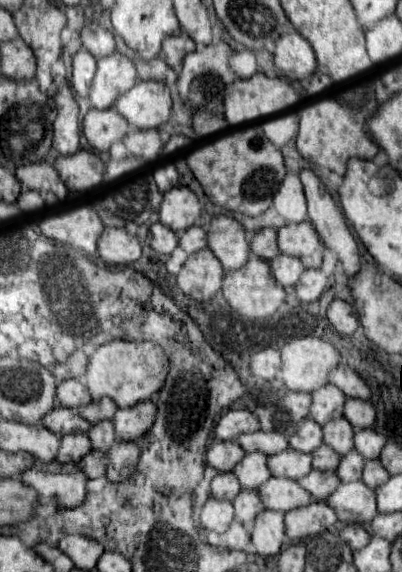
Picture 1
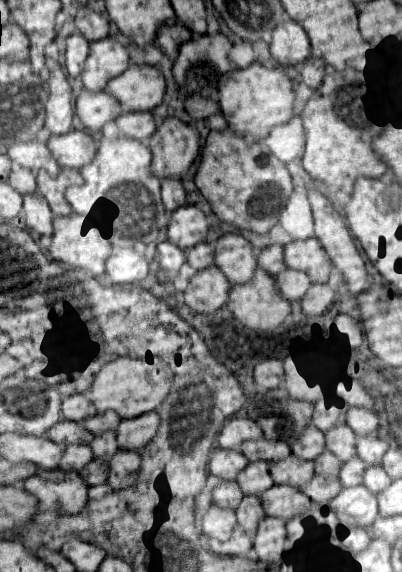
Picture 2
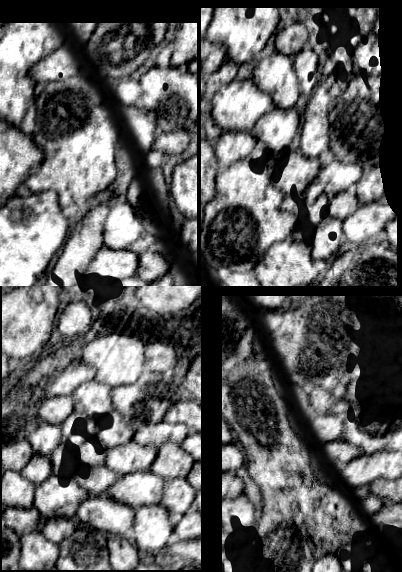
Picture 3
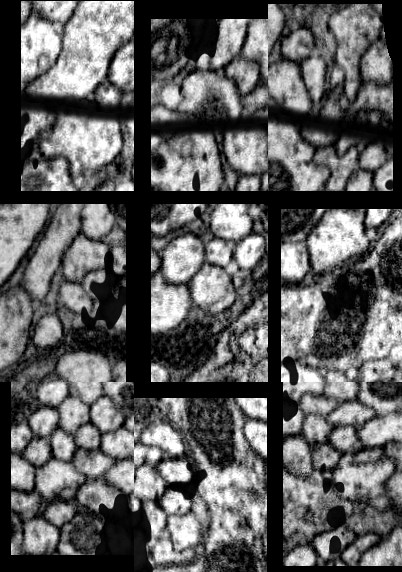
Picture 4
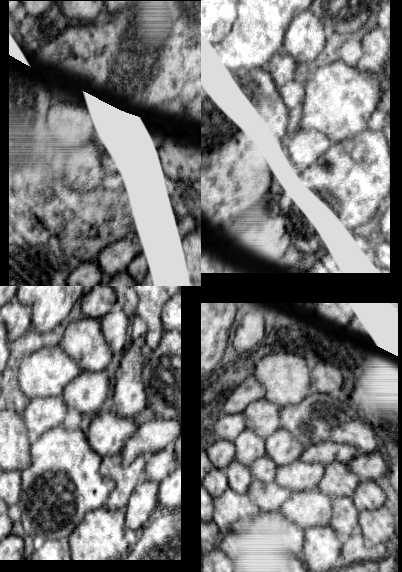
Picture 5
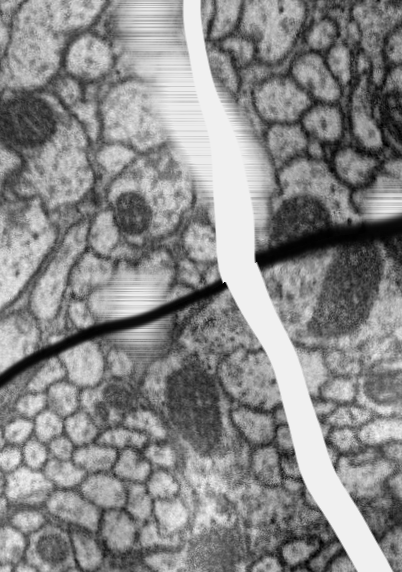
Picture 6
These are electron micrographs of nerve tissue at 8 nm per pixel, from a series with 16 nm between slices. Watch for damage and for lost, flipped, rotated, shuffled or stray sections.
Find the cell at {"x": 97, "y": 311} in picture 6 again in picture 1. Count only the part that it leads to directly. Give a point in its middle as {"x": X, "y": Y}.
{"x": 288, "y": 270}

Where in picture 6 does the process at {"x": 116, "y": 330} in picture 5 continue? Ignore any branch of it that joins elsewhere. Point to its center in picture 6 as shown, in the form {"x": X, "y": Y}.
{"x": 338, "y": 57}

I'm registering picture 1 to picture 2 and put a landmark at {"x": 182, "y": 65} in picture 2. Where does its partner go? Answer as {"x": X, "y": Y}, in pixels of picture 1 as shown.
{"x": 187, "y": 78}

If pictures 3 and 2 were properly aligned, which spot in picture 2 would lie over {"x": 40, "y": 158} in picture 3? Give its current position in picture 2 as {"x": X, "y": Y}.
{"x": 374, "y": 146}

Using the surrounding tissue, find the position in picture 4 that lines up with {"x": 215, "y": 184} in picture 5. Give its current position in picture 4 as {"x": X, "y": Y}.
{"x": 75, "y": 131}

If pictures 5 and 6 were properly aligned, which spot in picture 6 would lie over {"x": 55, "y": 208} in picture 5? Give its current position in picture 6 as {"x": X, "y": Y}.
{"x": 243, "y": 493}

